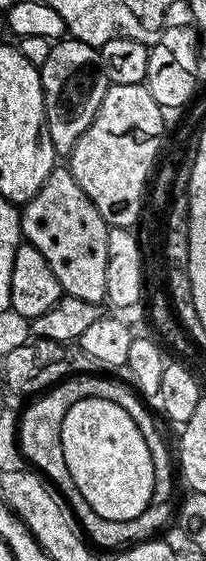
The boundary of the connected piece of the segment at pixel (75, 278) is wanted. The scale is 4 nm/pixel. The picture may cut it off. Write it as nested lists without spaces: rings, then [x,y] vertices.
[[[62,165],[55,166],[50,175],[40,185],[38,192],[21,208],[22,234],[25,242],[30,243],[48,261],[56,281],[62,286],[63,292],[72,297],[80,297],[80,301],[101,304],[106,298],[106,280],[108,274],[108,233],[110,227],[100,217],[96,205],[76,185],[76,177]]]

